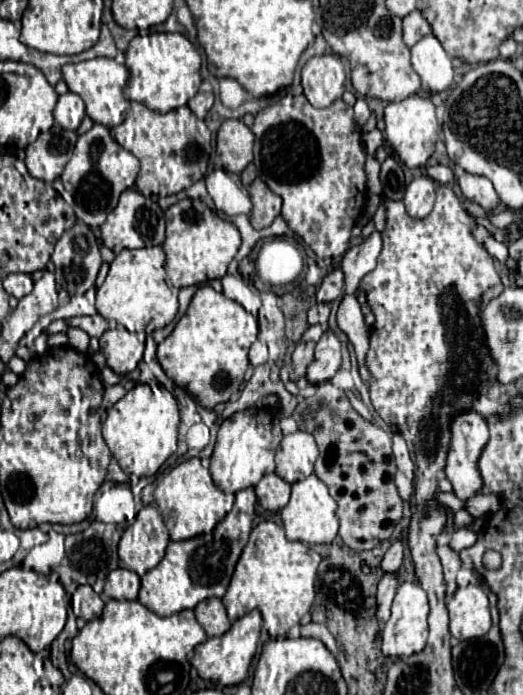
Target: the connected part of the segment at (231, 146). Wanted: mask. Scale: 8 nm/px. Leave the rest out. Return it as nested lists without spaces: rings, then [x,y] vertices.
[[[225,120],[216,142],[216,164],[227,172],[241,174],[241,170],[253,160],[253,132],[243,120]]]

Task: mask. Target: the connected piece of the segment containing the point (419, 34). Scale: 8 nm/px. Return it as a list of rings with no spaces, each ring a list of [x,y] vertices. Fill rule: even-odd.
[[[413,10],[403,18],[403,40],[407,46],[413,46],[427,34],[431,34],[431,26],[419,10]]]

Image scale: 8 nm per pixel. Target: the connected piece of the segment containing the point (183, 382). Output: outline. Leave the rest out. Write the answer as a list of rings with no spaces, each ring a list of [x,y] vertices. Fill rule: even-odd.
[[[201,286],[175,330],[157,346],[157,360],[165,374],[177,386],[185,388],[203,408],[215,408],[239,392],[239,384],[249,368],[247,352],[255,338],[257,318],[211,286]]]

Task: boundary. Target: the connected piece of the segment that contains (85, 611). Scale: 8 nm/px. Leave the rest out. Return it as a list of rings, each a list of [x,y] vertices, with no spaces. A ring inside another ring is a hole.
[[[85,584],[75,590],[75,594],[71,598],[71,606],[73,606],[73,612],[77,618],[93,620],[102,613],[103,600],[99,594],[93,592],[92,586]]]

